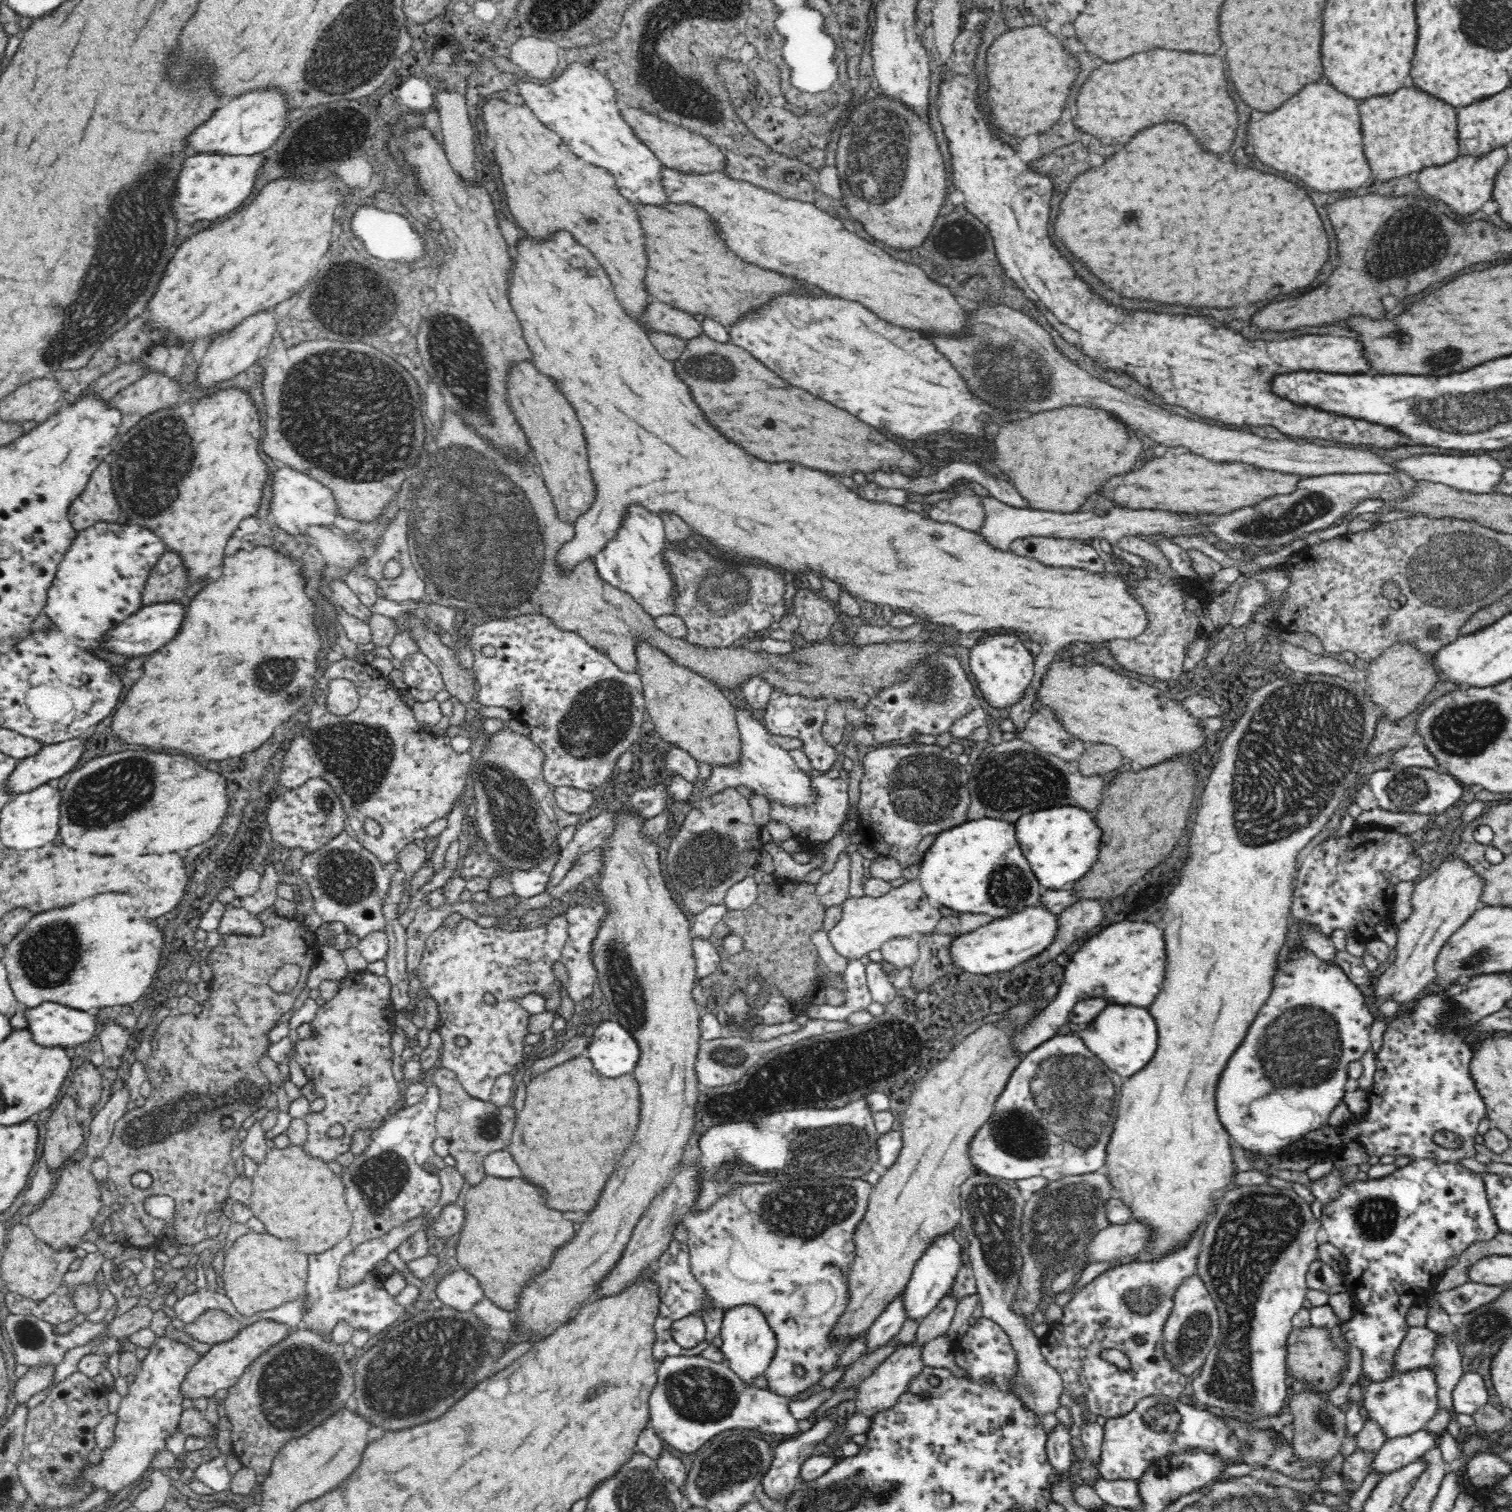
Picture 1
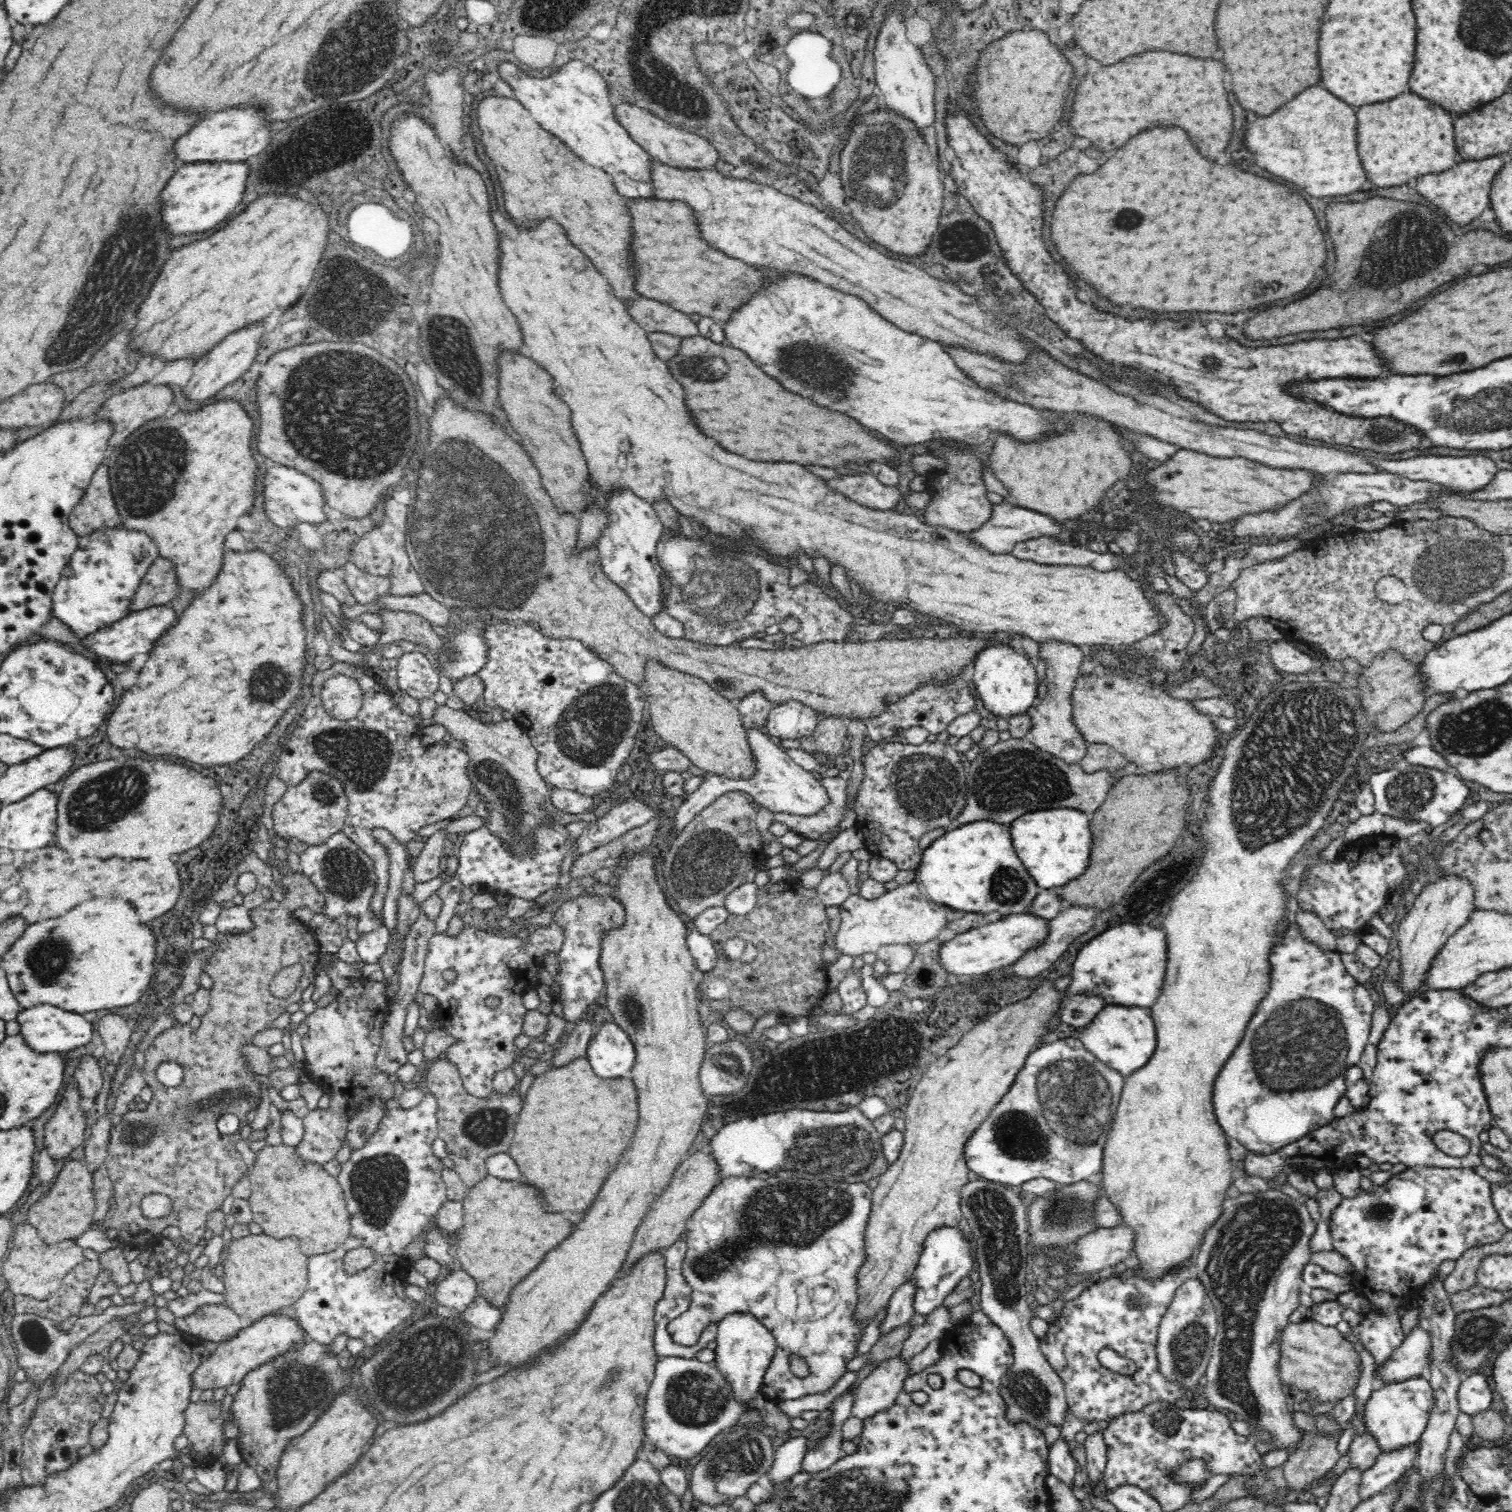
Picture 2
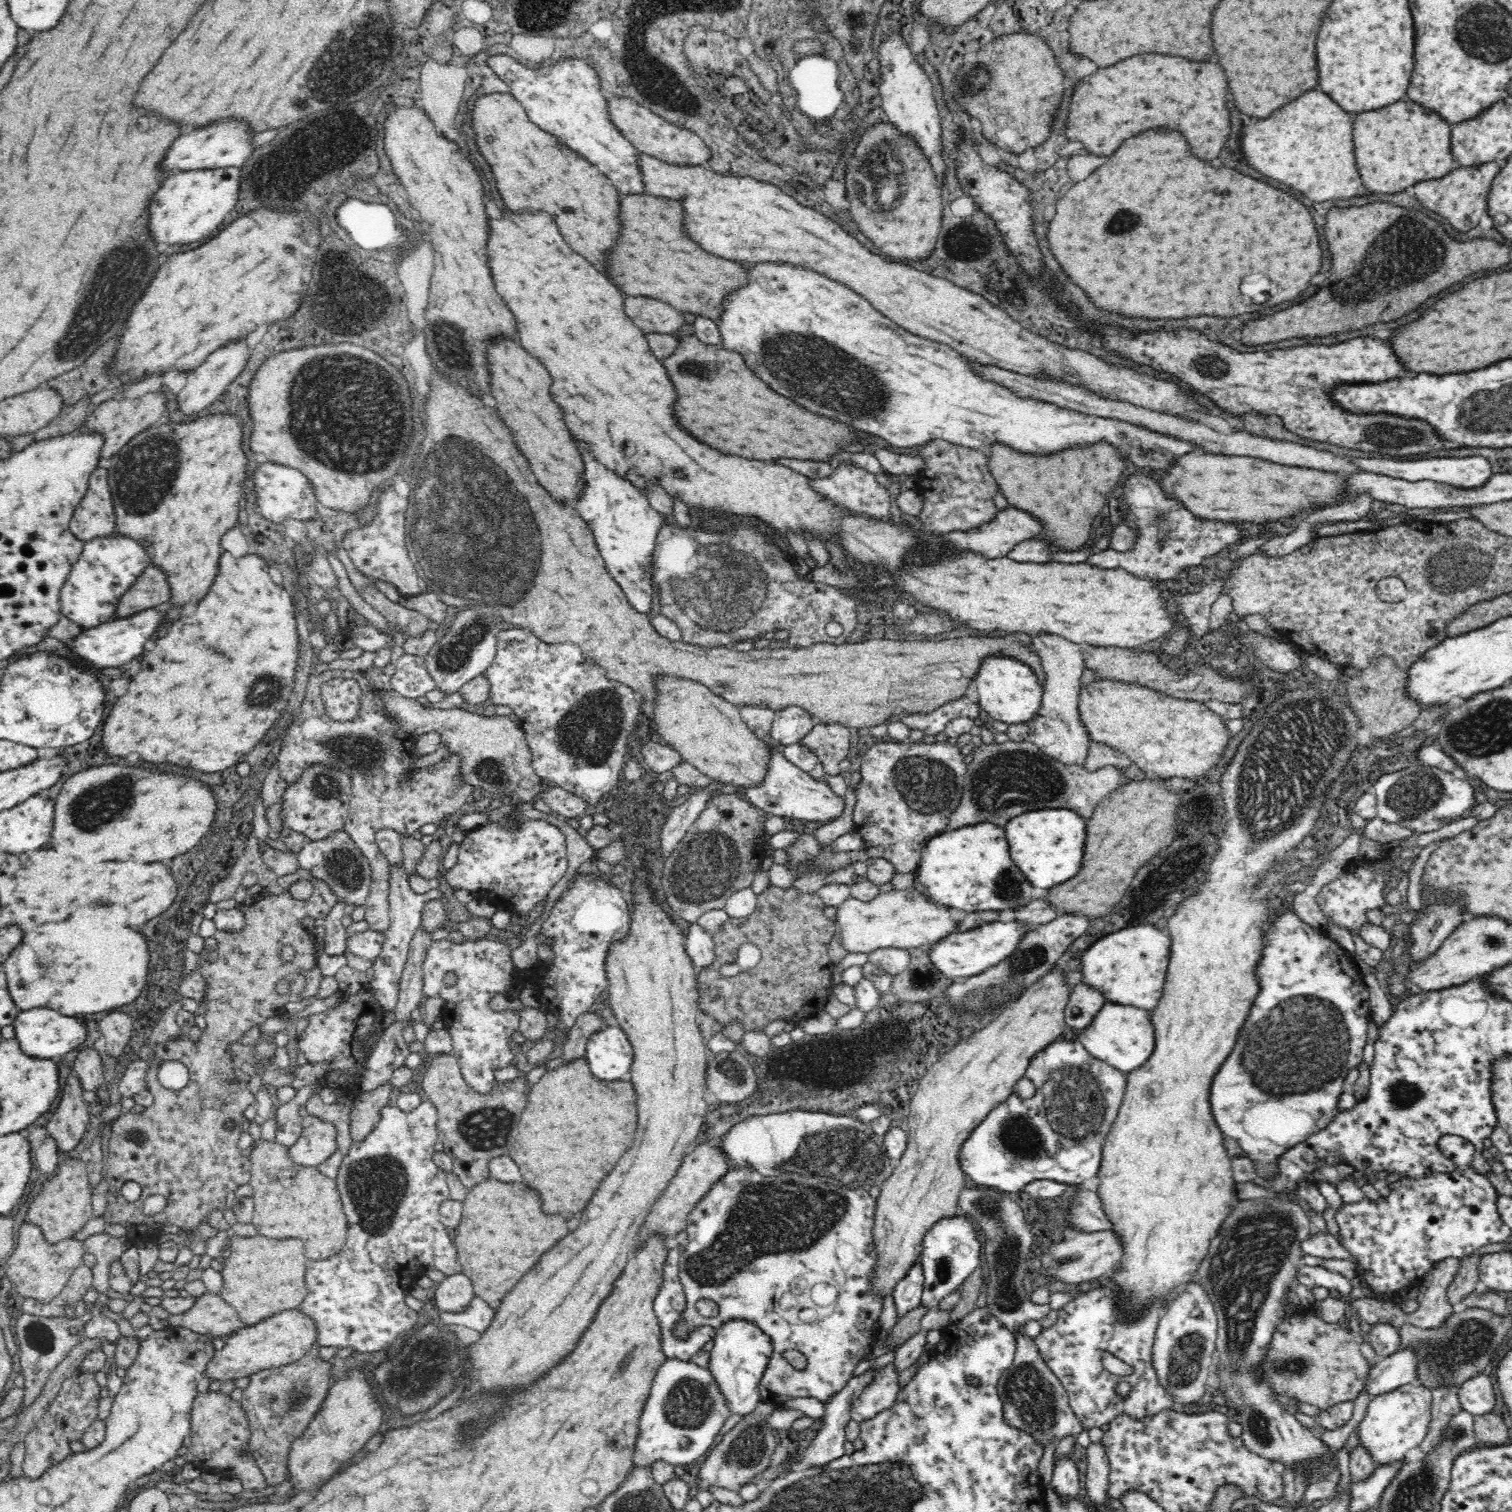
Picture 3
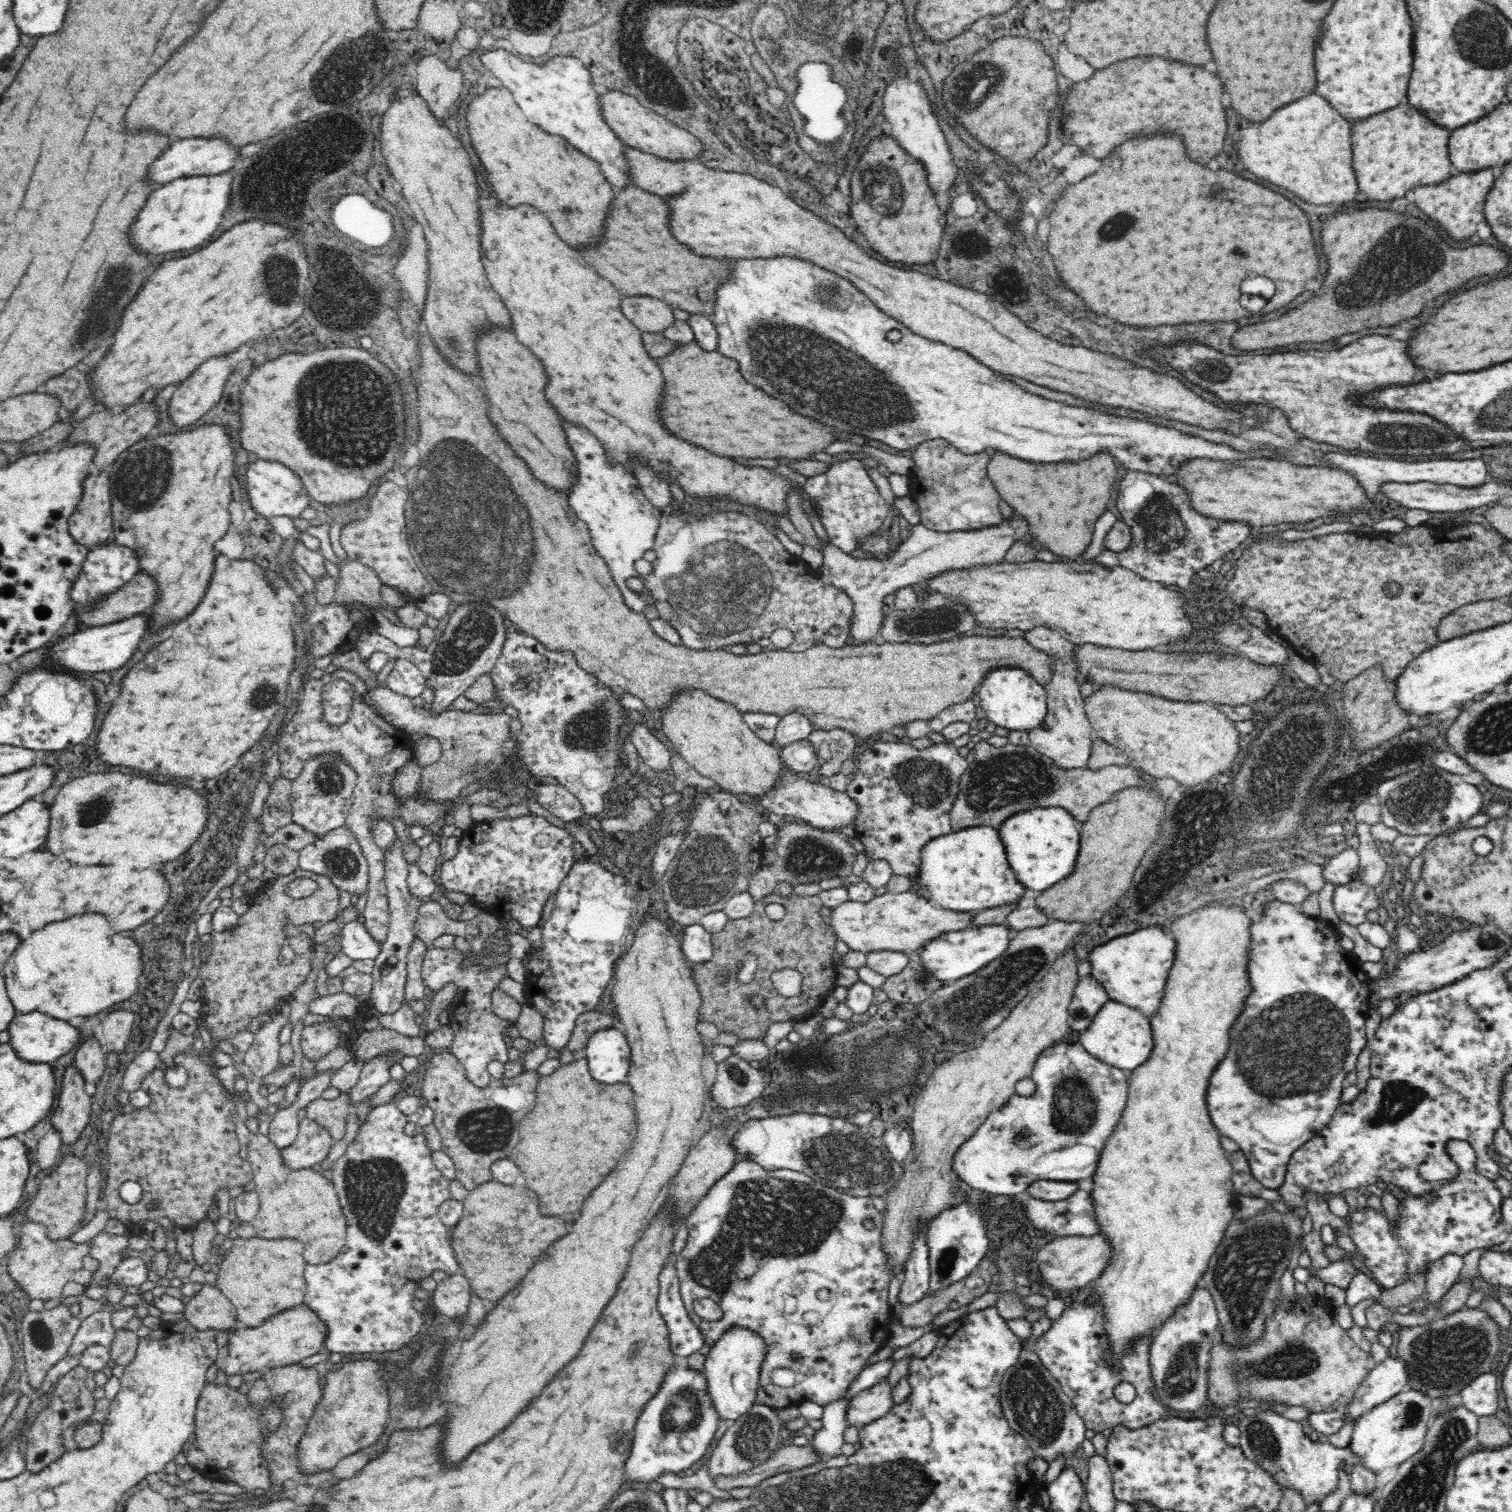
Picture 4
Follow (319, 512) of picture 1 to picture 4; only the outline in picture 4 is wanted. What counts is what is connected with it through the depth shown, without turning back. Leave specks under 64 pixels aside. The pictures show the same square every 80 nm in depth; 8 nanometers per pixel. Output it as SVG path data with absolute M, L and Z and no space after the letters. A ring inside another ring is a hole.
M260 460L248 466L244 480L248 484L248 492L250 492L248 495L252 500L253 510L265 519L278 518L278 516L301 518L311 510L311 497L304 487L302 477L290 467L286 468L283 464Z

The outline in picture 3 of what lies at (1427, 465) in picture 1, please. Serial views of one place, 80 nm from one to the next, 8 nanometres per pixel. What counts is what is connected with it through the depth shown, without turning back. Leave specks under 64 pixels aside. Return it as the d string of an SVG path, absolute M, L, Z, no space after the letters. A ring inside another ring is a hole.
M1484 456L1436 457L1422 458L1422 460L1389 460L1376 458L1349 457L1352 464L1360 466L1364 472L1384 473L1388 476L1402 478L1409 481L1431 480L1437 483L1449 484L1460 489L1472 489L1484 486L1490 480L1492 468L1490 462Z

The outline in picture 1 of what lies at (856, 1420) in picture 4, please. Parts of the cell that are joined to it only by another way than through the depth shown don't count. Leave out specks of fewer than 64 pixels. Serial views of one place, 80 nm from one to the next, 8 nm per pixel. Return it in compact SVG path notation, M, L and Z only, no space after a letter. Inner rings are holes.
M908 1343L898 1346L896 1350L892 1351L892 1354L886 1360L883 1360L882 1364L860 1384L855 1396L855 1412L871 1418L876 1413L896 1406L900 1396L907 1391L908 1384L911 1384L916 1376L920 1376L925 1368L922 1350L924 1350L924 1345Z

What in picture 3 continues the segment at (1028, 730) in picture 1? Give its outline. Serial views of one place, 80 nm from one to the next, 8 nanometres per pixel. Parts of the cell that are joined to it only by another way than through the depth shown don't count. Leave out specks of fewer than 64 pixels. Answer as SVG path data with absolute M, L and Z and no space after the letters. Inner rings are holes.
M1040 636L1040 640L1034 638L1034 650L1040 656L1040 662L1046 674L1046 679L1043 684L1043 693L1041 696L1040 706L1037 708L1035 715L1030 720L1030 730L1026 740L1030 741L1042 752L1052 755L1056 760L1066 763L1067 765L1079 764L1082 765L1087 757L1088 745L1091 741L1088 732L1085 731L1083 724L1079 719L1077 712L1077 696L1080 688L1080 674L1084 668L1084 656L1078 644L1064 640L1062 636Z

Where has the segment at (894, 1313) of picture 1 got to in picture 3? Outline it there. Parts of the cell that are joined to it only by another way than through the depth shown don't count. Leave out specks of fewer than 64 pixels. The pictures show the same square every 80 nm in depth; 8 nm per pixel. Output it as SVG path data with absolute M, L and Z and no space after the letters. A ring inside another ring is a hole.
M916 1261L916 1264L908 1272L908 1276L900 1280L893 1290L892 1300L896 1306L896 1318L898 1320L921 1306L923 1274L919 1261Z

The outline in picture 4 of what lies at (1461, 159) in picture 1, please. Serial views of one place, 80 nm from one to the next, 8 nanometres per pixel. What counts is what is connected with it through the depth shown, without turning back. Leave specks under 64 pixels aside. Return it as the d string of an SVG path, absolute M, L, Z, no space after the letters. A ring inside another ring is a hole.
M1486 167L1477 171L1456 172L1442 182L1421 184L1413 190L1416 192L1416 204L1424 214L1435 220L1450 238L1469 238L1476 232L1478 223L1485 220L1487 194L1498 171L1496 167Z

